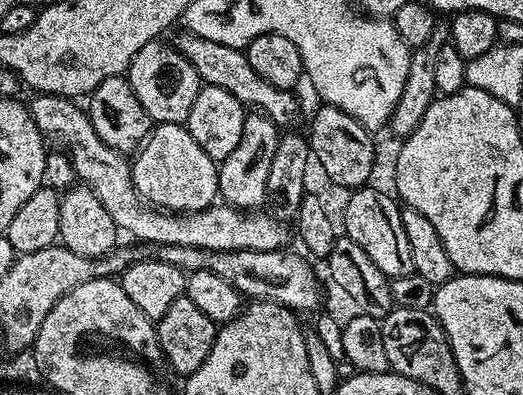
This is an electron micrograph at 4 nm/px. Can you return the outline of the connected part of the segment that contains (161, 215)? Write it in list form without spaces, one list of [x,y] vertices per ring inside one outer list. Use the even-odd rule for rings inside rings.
[[[36,94],[31,98],[32,118],[45,141],[52,143],[53,140],[59,151],[68,153],[77,181],[98,194],[98,202],[102,202],[106,214],[114,218],[117,229],[121,233],[129,232],[136,239],[133,241],[145,245],[194,246],[211,252],[279,252],[287,245],[284,244],[288,240],[288,232],[284,229],[287,227],[264,210],[241,210],[223,202],[197,212],[166,212],[152,207],[136,195],[129,157],[106,146],[102,138],[98,138],[87,111],[76,105],[79,103],[67,96]]]

